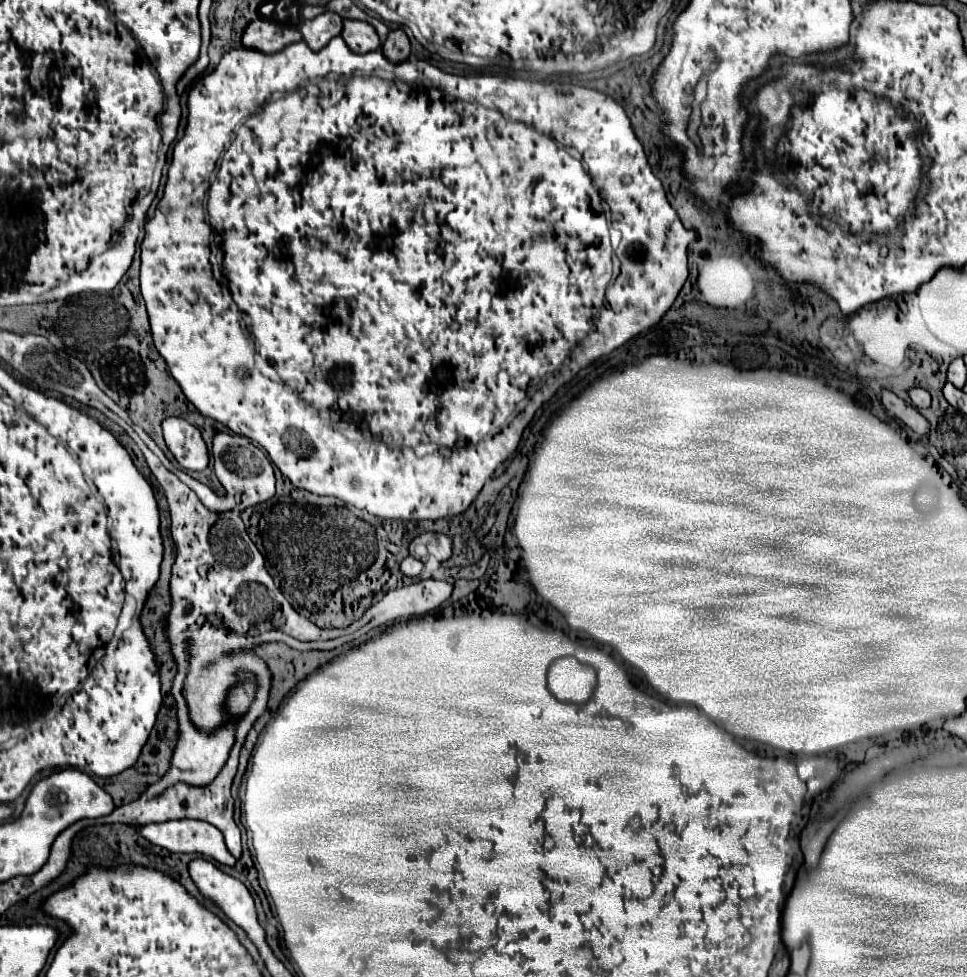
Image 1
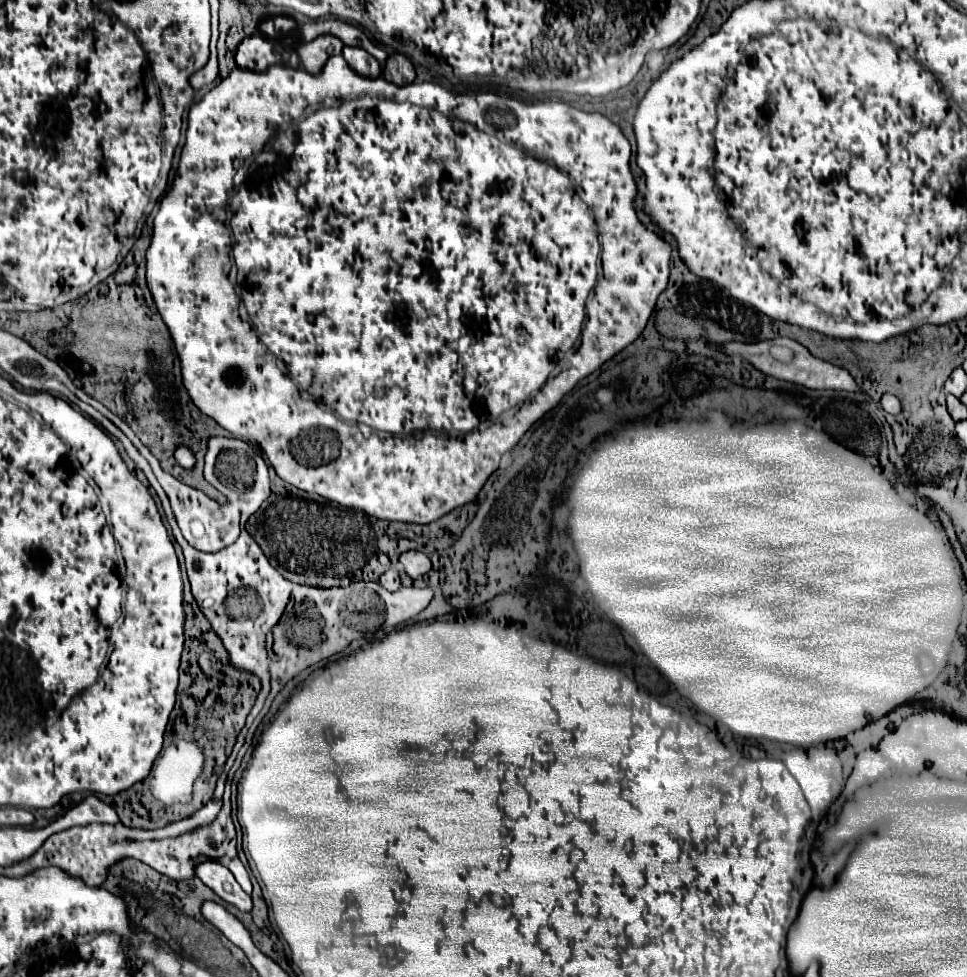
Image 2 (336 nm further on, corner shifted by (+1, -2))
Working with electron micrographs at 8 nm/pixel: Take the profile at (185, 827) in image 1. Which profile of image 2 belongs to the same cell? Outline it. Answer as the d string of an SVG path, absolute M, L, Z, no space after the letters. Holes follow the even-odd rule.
M206 861L196 867L196 873L198 873L198 879L206 883L220 899L234 905L240 911L246 911L246 913L252 911L252 897L242 891L242 887L234 881L234 875L224 865Z

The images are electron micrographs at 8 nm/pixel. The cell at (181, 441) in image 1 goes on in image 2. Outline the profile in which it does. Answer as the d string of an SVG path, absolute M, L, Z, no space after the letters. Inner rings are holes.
M178 447L174 455L176 455L176 461L178 461L184 469L194 467L194 463L196 463L196 459L194 459L194 455L192 455L192 451L190 451L188 447Z

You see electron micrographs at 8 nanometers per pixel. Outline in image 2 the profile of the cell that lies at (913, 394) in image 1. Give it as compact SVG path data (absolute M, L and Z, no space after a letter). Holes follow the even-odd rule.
M888 393L880 397L880 407L882 407L886 413L890 413L890 415L900 413L900 401L898 401L894 395L888 395Z

